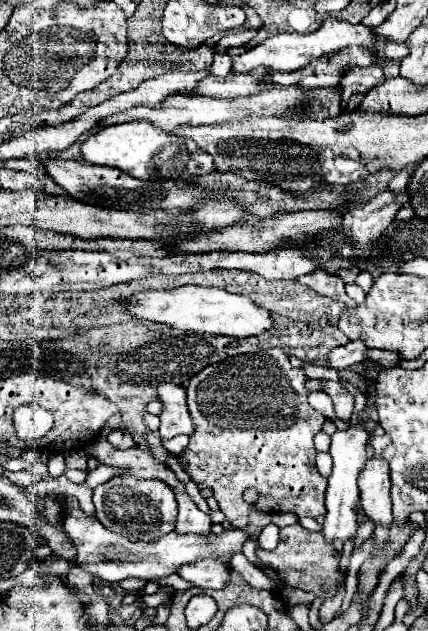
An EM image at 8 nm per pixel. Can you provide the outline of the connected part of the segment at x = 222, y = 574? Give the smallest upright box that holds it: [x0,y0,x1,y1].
[176,558,228,588]

